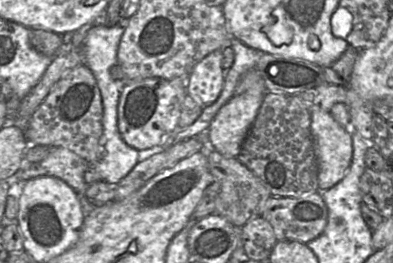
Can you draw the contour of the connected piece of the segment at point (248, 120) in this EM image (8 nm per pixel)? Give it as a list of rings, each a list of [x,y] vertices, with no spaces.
[[[262,94],[234,95],[219,109],[207,129],[210,146],[225,157],[237,158],[263,98]]]

